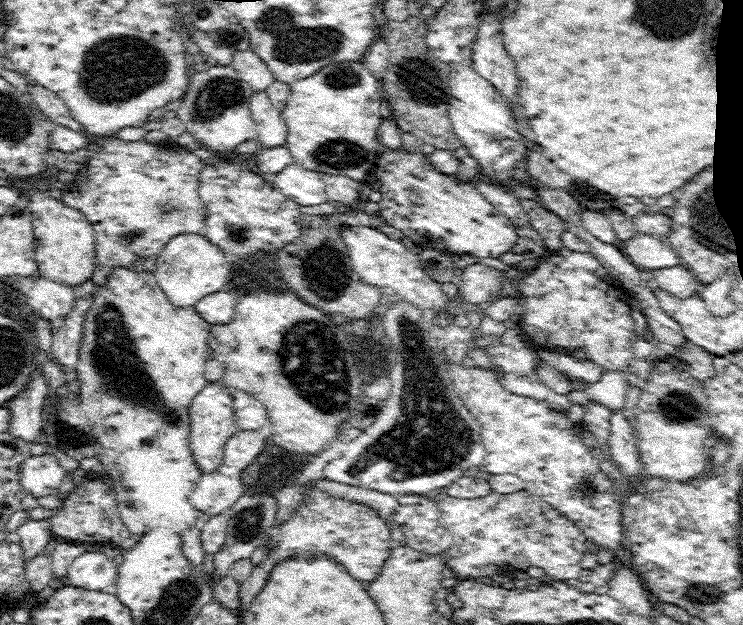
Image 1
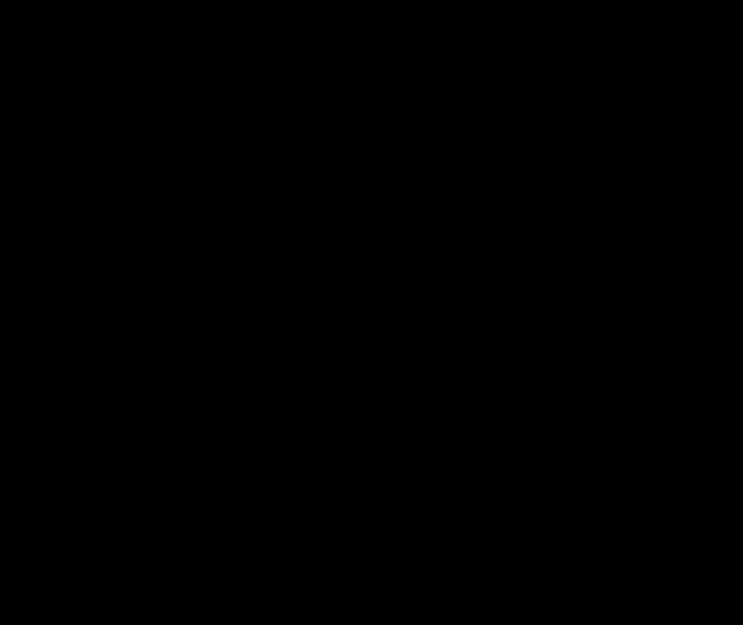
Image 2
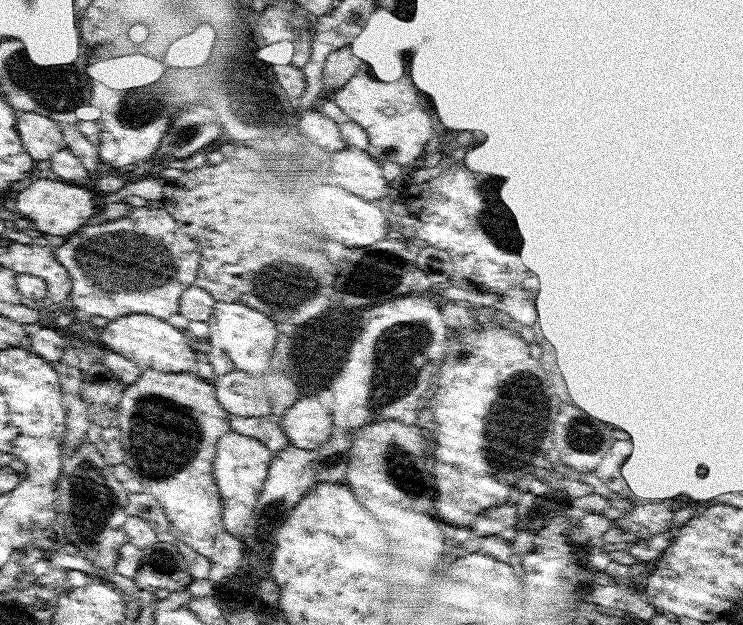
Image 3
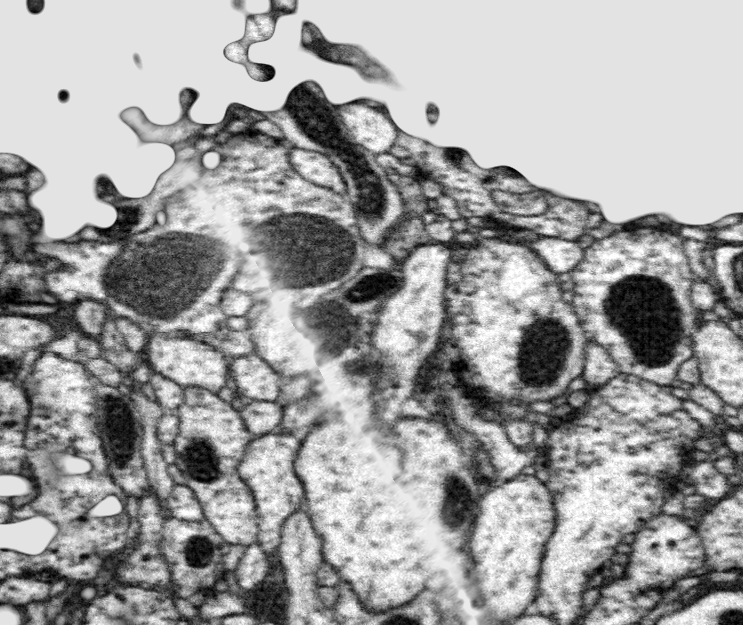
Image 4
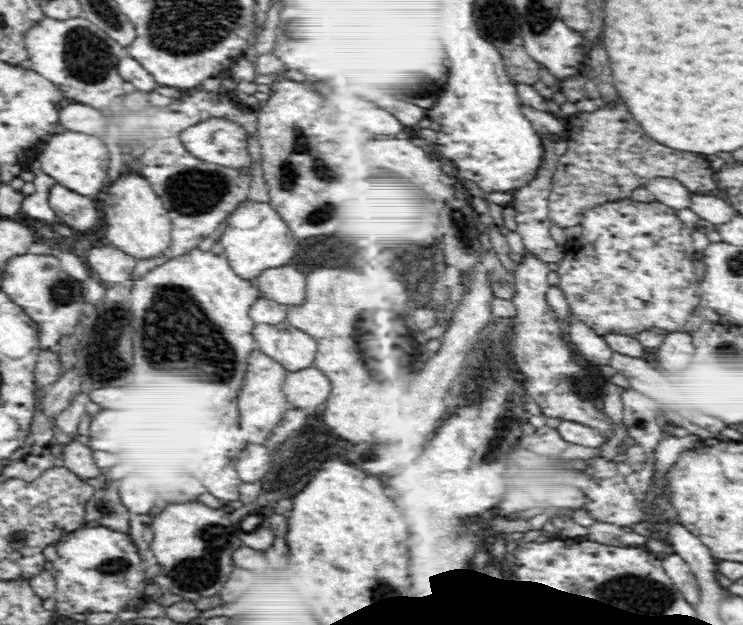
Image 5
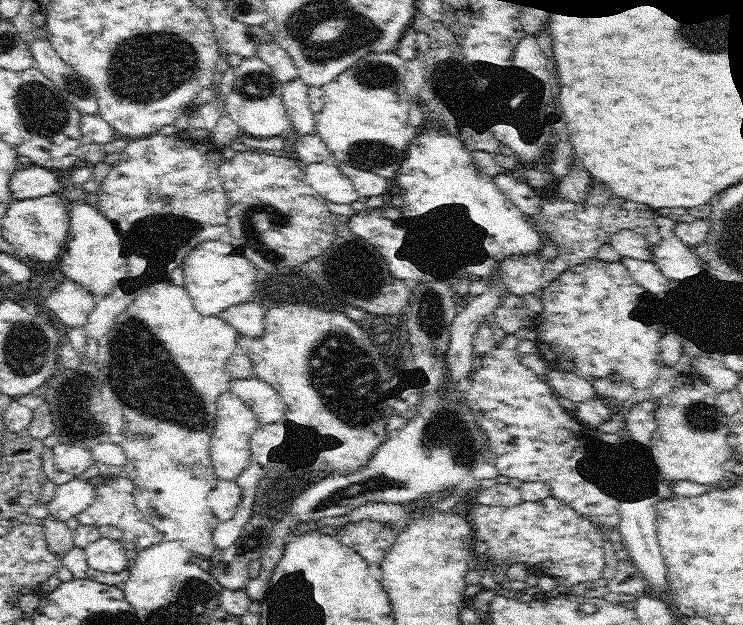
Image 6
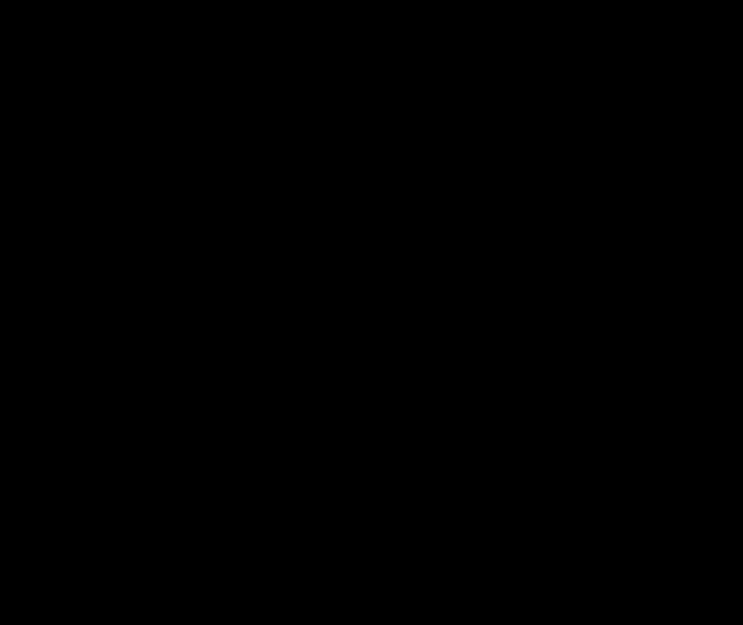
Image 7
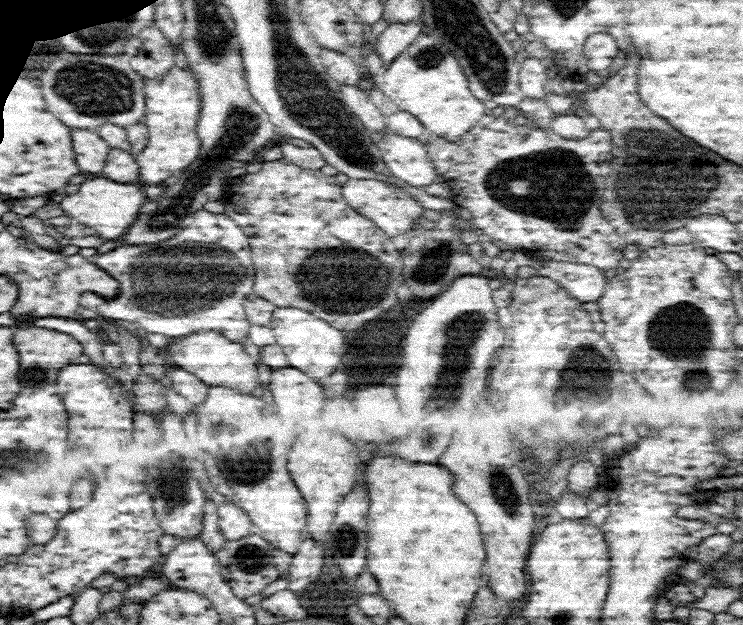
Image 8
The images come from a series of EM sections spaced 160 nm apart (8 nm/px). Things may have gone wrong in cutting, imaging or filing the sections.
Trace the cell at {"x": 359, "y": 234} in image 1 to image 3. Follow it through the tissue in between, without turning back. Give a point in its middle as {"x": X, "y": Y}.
{"x": 345, "y": 219}

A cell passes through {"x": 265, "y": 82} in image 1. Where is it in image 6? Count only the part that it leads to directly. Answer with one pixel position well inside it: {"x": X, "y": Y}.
{"x": 270, "y": 53}

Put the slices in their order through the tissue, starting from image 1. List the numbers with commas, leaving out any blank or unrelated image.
1, 6, 5, 3, 8, 4

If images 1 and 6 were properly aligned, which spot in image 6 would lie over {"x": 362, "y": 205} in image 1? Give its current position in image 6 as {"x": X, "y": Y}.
{"x": 390, "y": 211}

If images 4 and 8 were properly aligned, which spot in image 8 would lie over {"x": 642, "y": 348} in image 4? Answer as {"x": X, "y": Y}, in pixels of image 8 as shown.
{"x": 686, "y": 369}

